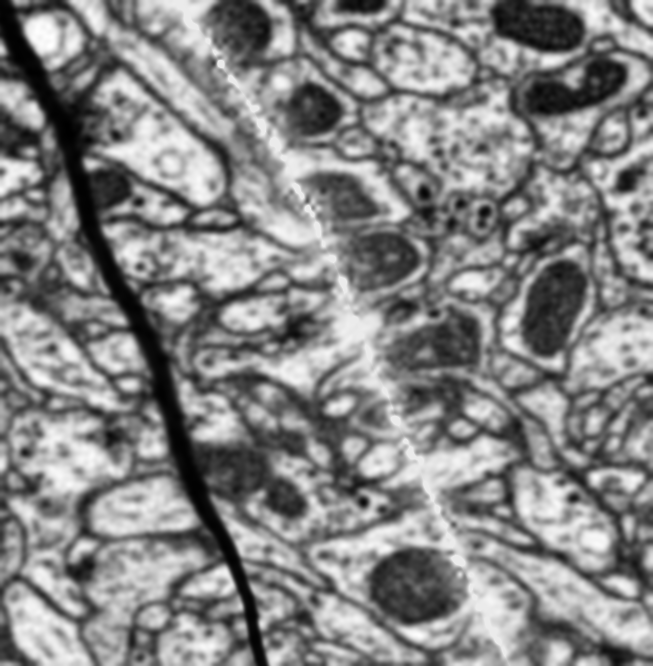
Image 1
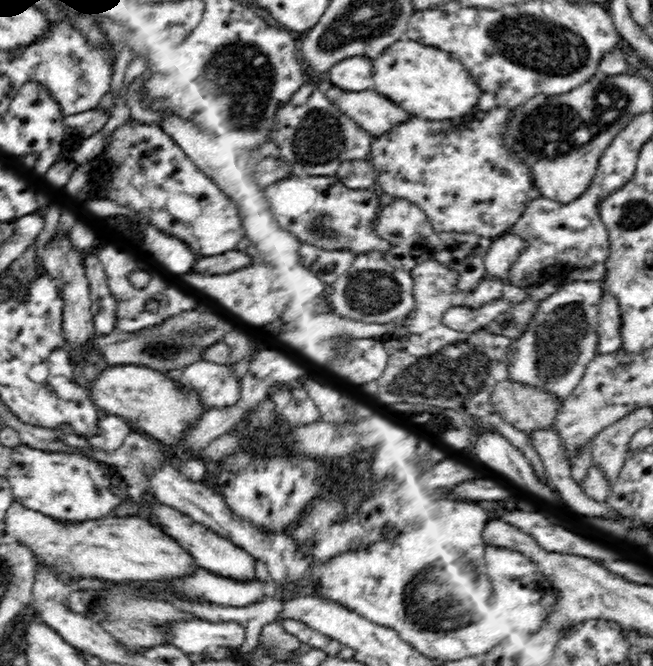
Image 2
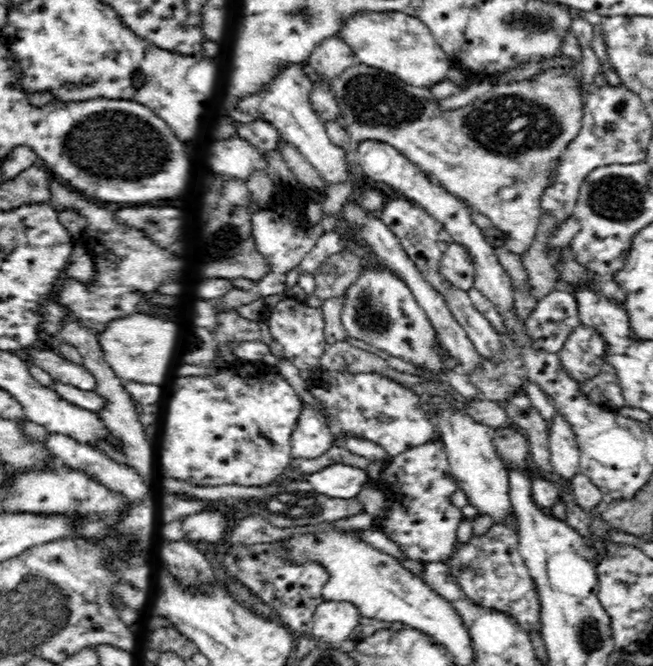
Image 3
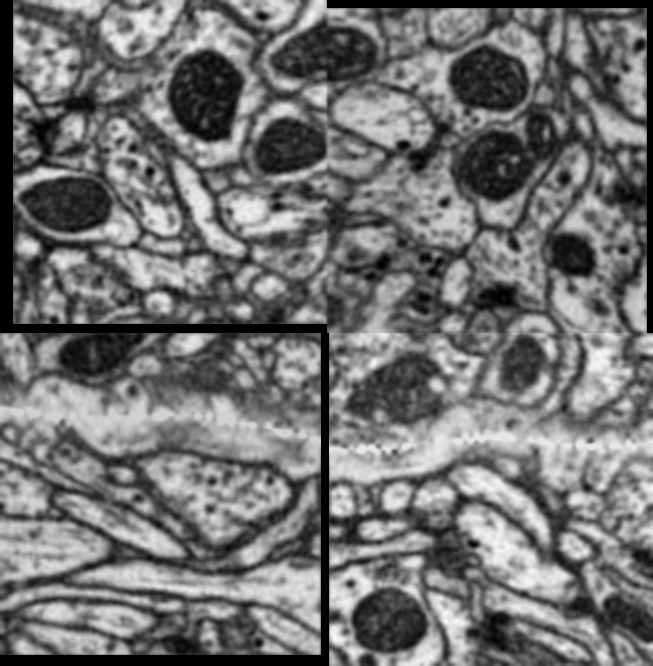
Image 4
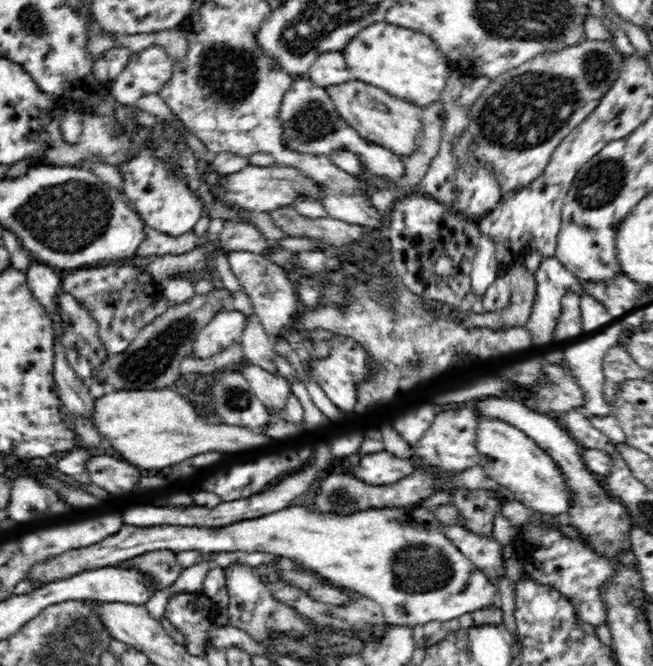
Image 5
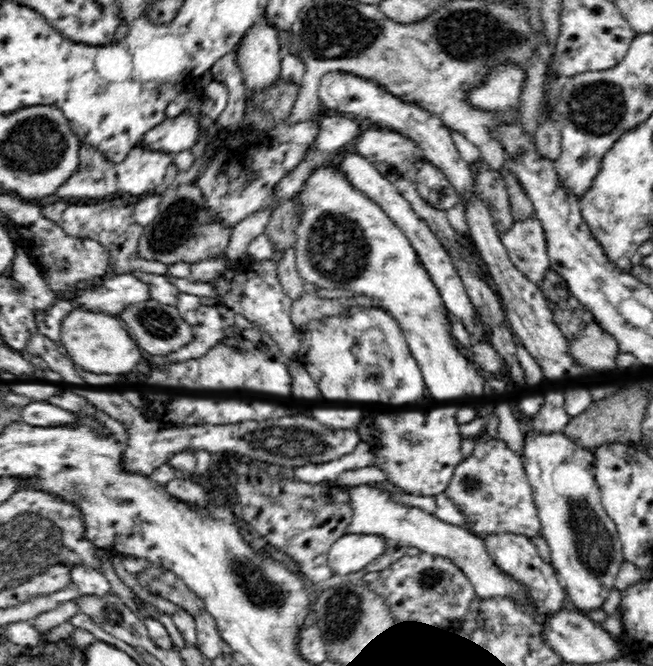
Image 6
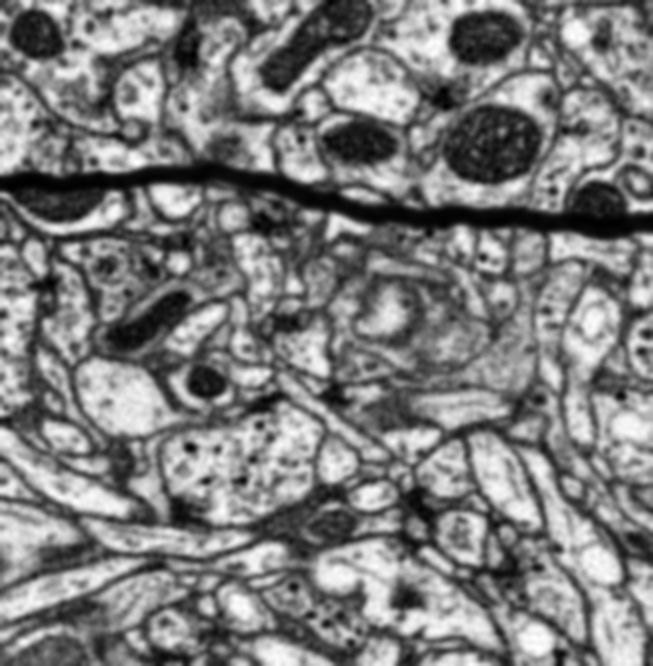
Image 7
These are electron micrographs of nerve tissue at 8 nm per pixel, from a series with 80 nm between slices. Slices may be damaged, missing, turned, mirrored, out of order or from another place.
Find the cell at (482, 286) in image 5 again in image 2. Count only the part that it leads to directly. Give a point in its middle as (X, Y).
(506, 249)

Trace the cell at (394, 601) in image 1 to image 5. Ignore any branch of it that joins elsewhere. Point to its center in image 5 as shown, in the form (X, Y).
(403, 559)

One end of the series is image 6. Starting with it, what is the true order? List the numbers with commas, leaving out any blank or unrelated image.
6, 3, 7, 5, 4, 2, 1

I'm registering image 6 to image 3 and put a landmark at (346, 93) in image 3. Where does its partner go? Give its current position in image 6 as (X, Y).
(304, 30)

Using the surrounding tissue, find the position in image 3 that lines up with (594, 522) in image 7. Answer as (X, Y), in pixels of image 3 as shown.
(566, 531)

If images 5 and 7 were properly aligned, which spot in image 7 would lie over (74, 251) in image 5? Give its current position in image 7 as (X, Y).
(68, 221)

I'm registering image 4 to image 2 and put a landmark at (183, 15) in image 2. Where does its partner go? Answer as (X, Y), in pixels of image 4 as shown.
(151, 27)

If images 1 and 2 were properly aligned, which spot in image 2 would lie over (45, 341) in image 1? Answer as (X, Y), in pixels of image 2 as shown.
(39, 380)

